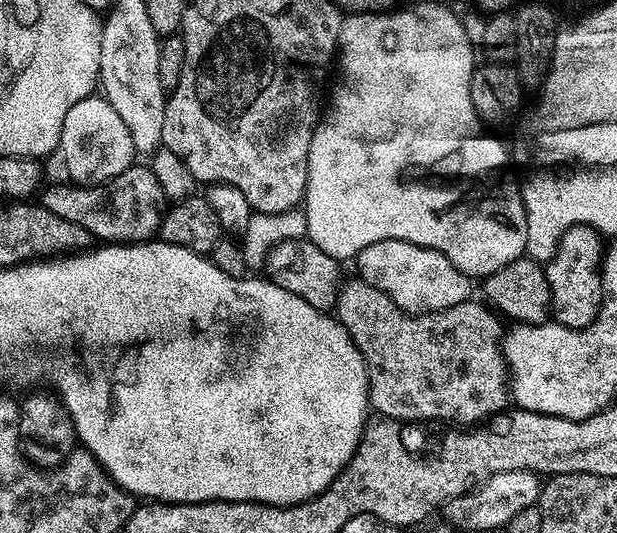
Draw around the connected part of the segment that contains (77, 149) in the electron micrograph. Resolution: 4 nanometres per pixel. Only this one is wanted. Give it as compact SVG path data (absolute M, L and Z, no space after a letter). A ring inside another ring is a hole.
M102 95L86 96L69 114L65 114L65 126L61 126L58 151L63 152L63 164L72 181L79 186L106 184L117 174L132 167L137 156L129 129L117 111Z

